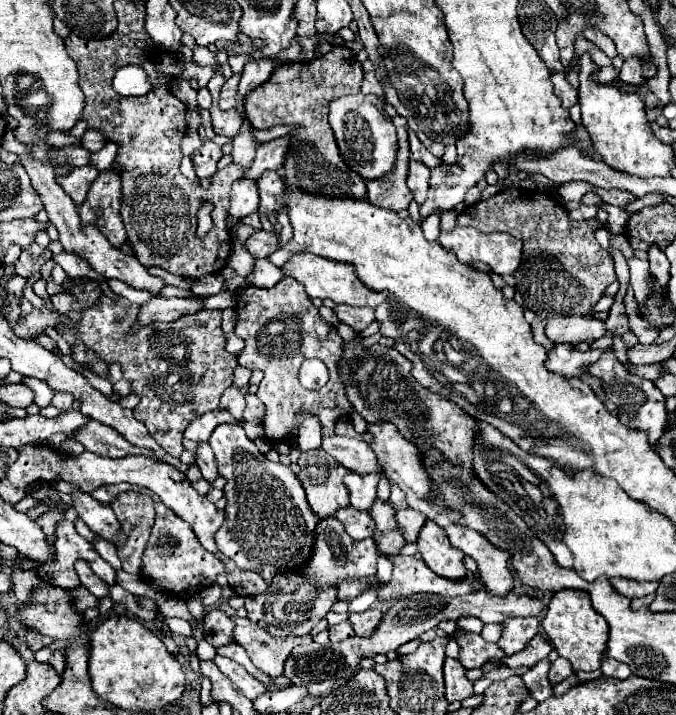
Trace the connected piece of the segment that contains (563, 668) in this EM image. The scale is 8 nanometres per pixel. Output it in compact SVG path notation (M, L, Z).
M559 656L559 658L551 664L551 670L549 670L549 682L551 682L551 686L555 686L555 684L559 684L561 680L565 680L571 672L573 672L571 664L567 664L567 660L563 660L563 658Z

